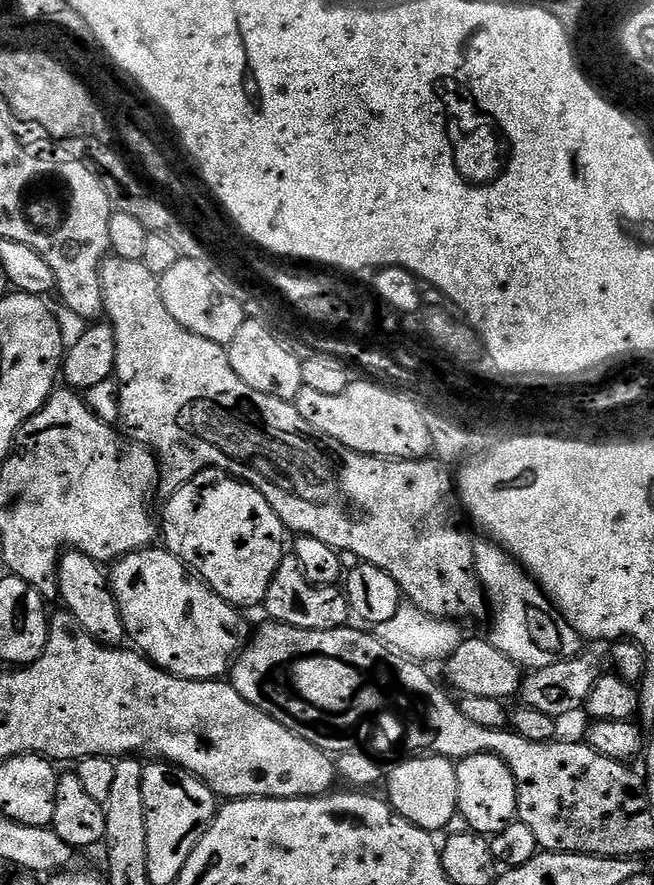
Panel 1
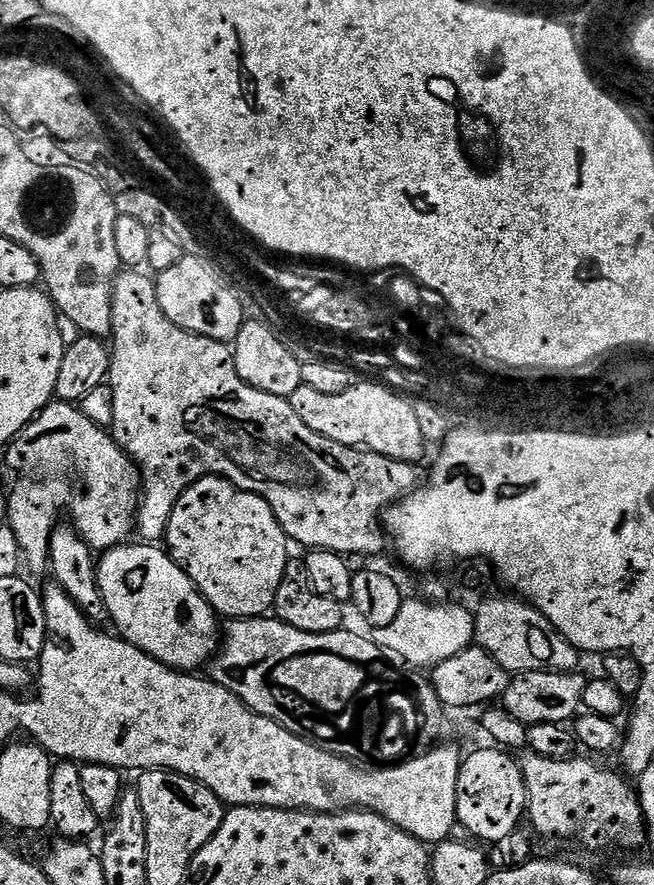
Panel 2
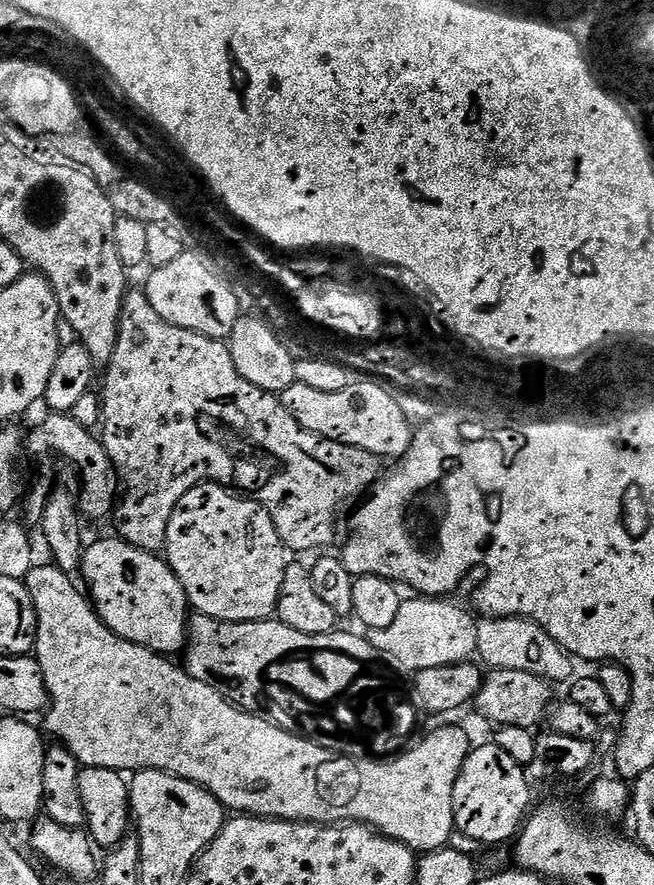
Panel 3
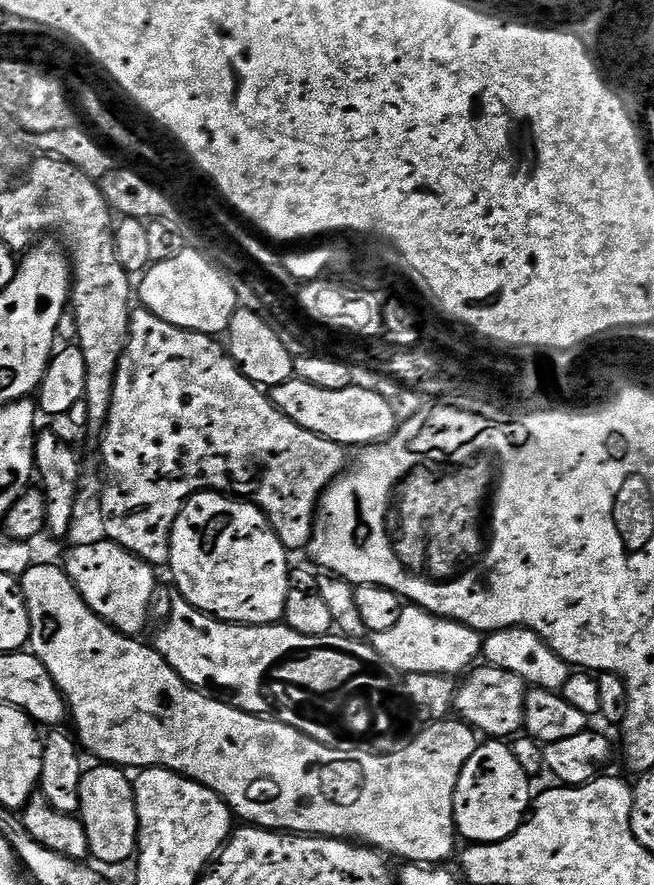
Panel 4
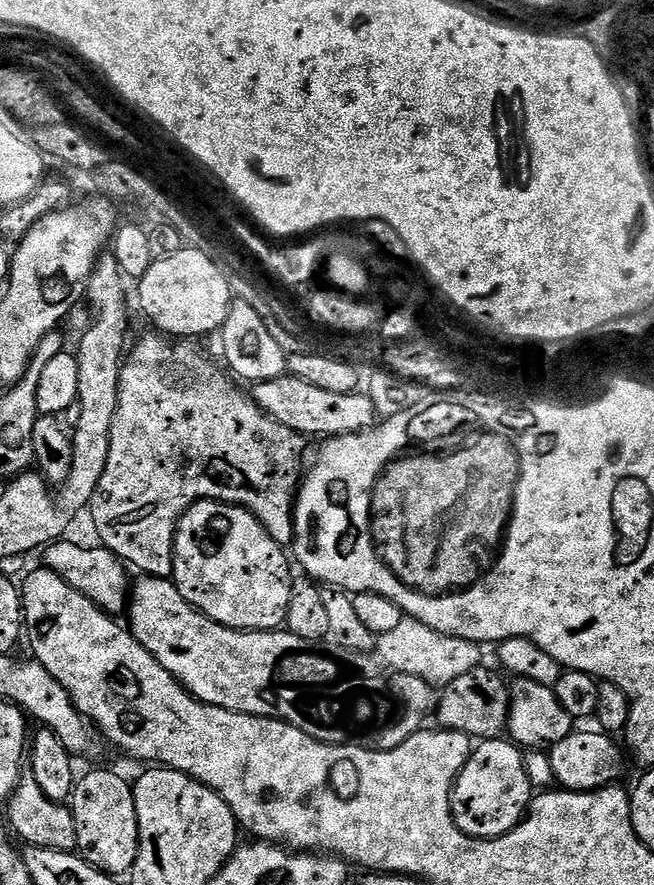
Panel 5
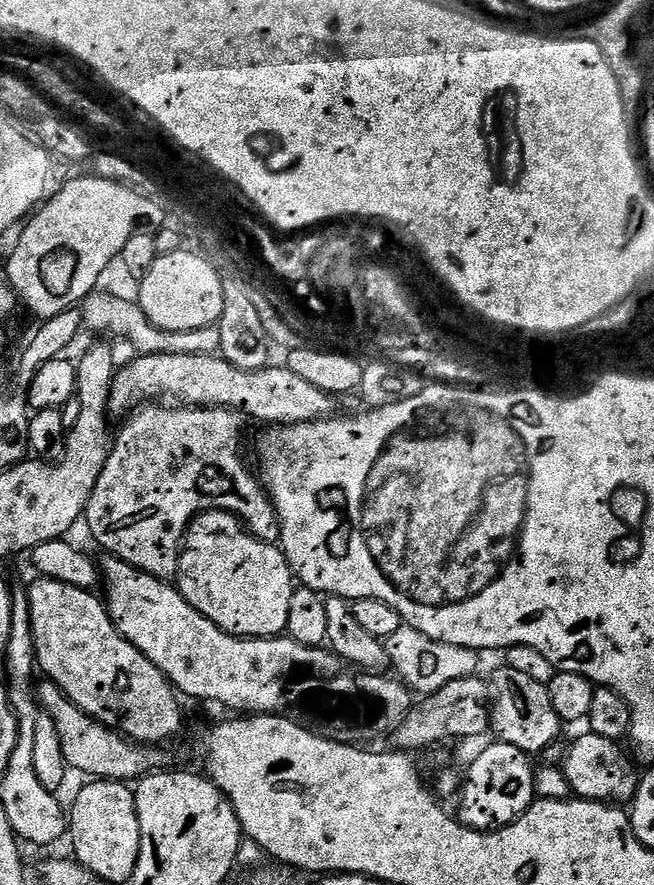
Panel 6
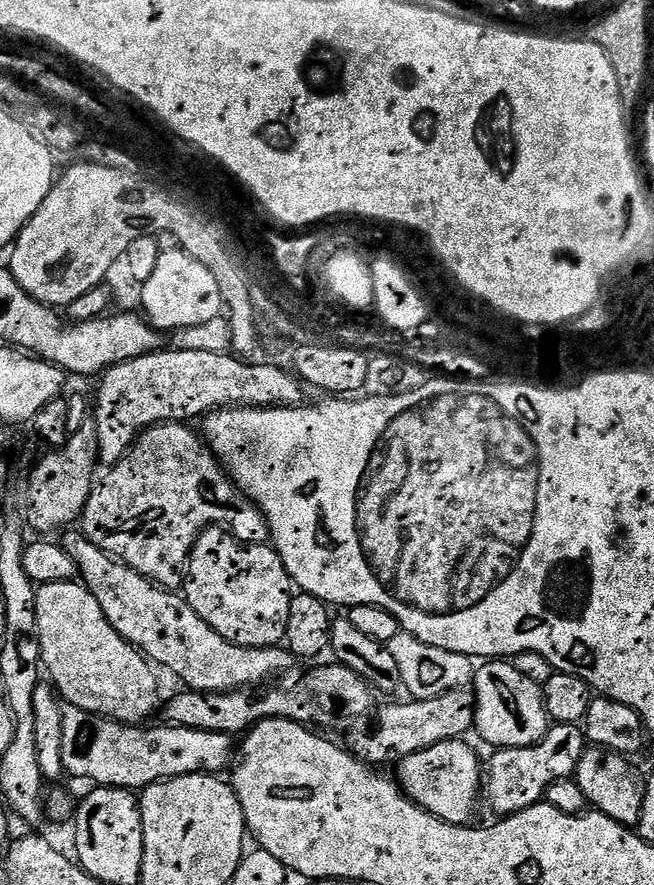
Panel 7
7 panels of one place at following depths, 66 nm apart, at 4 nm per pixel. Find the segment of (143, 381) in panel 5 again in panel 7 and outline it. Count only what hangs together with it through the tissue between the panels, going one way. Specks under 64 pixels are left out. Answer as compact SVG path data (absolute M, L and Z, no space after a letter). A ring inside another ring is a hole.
M187 423L155 424L146 429L128 453L105 472L108 473L105 476L103 473L93 483L82 513L82 531L94 546L138 570L138 574L161 588L176 590L183 585L192 547L207 528L223 525L242 544L268 544L272 539L270 526L260 508L233 484L232 477L225 473L224 465L212 453L203 435Z

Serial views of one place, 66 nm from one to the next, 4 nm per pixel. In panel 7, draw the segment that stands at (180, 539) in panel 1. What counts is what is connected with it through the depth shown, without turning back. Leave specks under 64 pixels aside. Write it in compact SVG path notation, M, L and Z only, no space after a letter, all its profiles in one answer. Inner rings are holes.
M213 526L207 528L192 547L192 557L188 559L182 595L194 610L194 614L198 614L198 618L202 618L206 626L222 634L222 638L243 648L274 648L284 640L286 634L294 585L275 548L268 544L242 544L231 531Z

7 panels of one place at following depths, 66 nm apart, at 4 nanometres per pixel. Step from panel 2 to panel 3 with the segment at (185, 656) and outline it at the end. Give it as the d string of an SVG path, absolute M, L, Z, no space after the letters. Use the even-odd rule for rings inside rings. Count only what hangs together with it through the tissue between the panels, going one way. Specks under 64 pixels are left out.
M119 538L96 540L93 544L91 541L84 549L80 572L88 583L86 592L92 607L99 614L103 624L114 634L118 634L118 638L126 638L126 642L141 644L169 658L175 657L175 652L180 654L185 651L190 623L188 595L163 555L147 552Z

